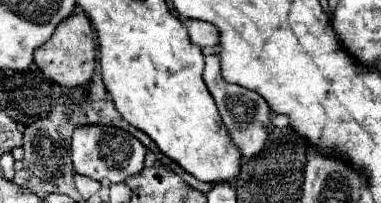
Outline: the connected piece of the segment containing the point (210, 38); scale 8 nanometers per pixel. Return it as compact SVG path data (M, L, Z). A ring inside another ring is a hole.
M187 20L187 30L189 30L189 38L193 44L201 46L201 48L217 48L219 46L219 28L209 24L209 22L201 22L201 20Z

